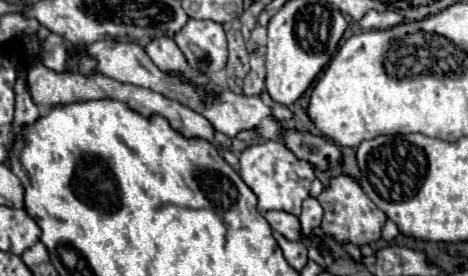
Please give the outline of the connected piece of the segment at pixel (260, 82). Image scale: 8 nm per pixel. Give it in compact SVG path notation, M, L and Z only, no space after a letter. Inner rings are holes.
M250 72L244 78L244 94L246 96L258 96L264 90L264 78L258 76L256 72Z

